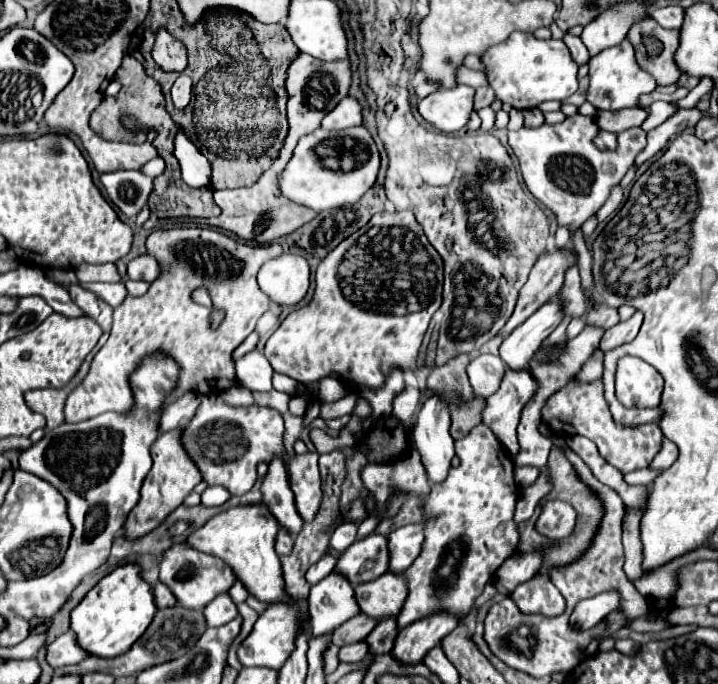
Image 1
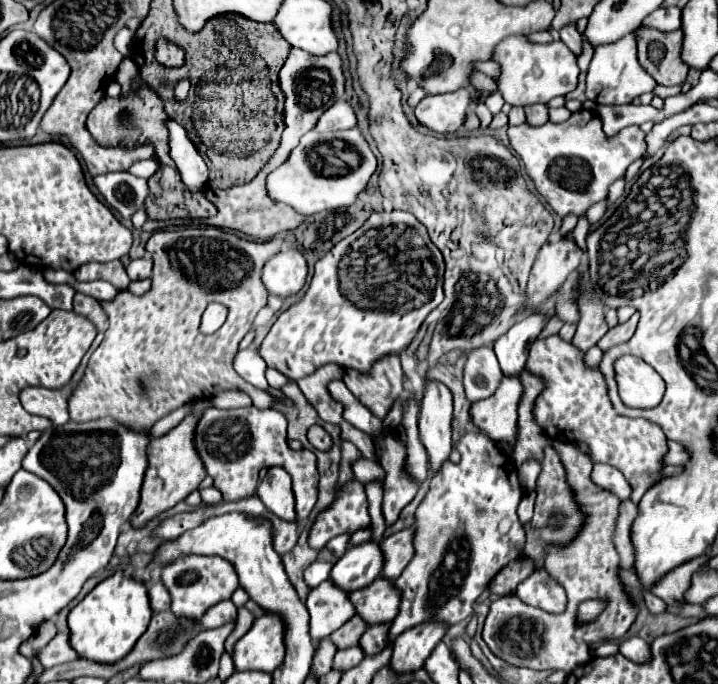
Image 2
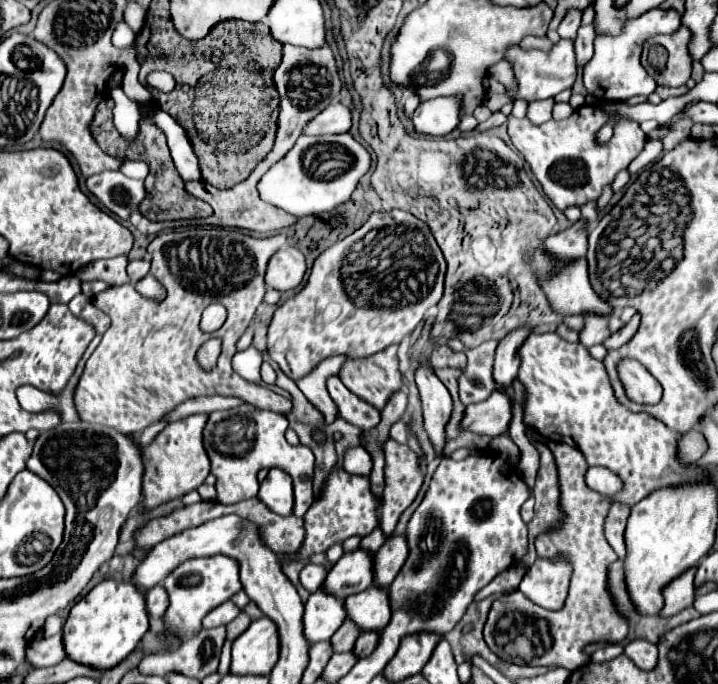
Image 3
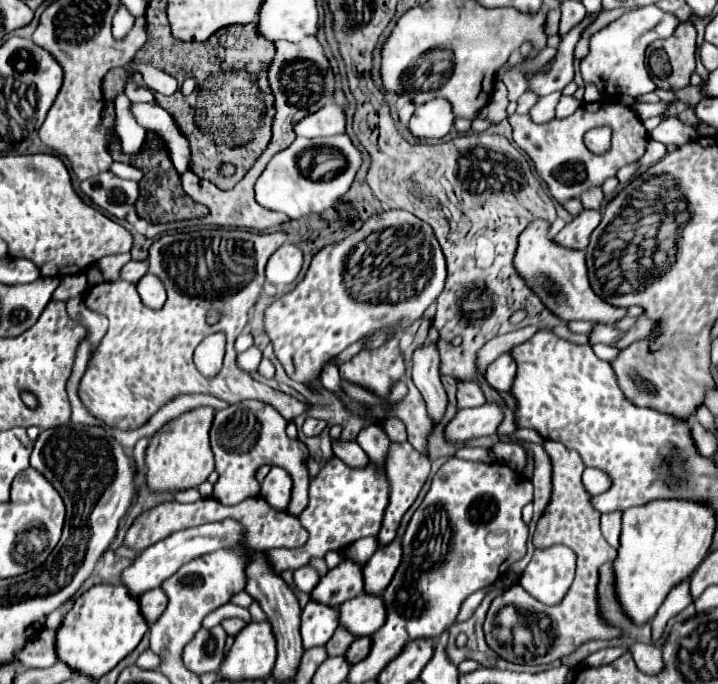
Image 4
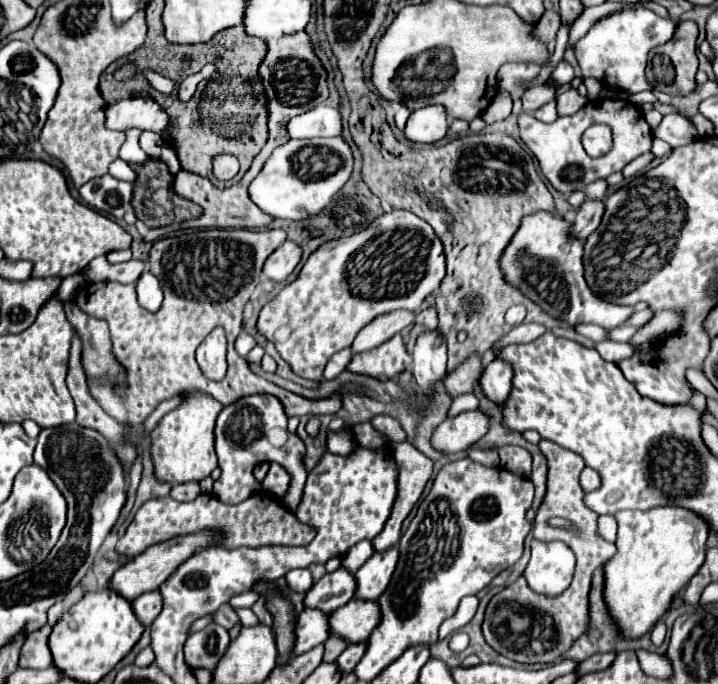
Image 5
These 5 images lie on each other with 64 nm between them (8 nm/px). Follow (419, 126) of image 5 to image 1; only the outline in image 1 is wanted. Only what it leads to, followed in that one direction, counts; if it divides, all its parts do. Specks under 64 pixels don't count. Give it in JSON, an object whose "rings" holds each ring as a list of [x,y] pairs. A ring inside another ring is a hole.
{"rings":[[[458,84],[450,90],[436,90],[418,102],[420,116],[440,132],[458,132],[472,112],[474,88]]]}

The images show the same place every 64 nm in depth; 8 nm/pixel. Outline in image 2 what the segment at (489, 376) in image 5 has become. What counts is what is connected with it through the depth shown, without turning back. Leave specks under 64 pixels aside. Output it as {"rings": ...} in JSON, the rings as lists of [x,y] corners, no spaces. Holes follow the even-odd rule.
{"rings":[[[532,314],[530,318],[516,322],[504,336],[494,342],[494,352],[504,376],[518,376],[524,370],[528,344],[538,338],[546,318]]]}

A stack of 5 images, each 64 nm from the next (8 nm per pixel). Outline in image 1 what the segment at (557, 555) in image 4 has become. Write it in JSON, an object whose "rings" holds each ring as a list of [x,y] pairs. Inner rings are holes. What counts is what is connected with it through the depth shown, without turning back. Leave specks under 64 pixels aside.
{"rings":[[[536,574],[532,580],[526,580],[512,592],[510,598],[522,612],[536,612],[544,616],[556,616],[566,608],[564,596],[552,584],[548,574]]]}

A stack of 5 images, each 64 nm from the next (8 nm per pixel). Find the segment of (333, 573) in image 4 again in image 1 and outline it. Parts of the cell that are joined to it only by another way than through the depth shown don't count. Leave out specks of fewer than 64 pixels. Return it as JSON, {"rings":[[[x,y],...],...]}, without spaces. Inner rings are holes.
{"rings":[[[370,534],[368,538],[354,542],[340,554],[336,562],[336,572],[340,572],[340,576],[344,576],[354,586],[376,580],[386,570],[388,570],[388,548],[386,538],[380,534]],[[366,562],[372,562],[372,566],[364,568]]]}

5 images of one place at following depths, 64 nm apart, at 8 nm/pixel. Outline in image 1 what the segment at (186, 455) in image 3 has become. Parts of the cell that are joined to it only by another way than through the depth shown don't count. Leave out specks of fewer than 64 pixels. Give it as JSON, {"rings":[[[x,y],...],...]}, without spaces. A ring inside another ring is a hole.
{"rings":[[[182,428],[164,432],[156,438],[156,444],[152,444],[152,470],[148,472],[142,490],[140,490],[140,502],[136,508],[128,514],[126,520],[126,536],[128,538],[140,538],[154,530],[174,508],[178,508],[184,498],[194,490],[198,482],[202,482],[202,474],[194,460],[188,456],[184,444],[182,444]]]}

